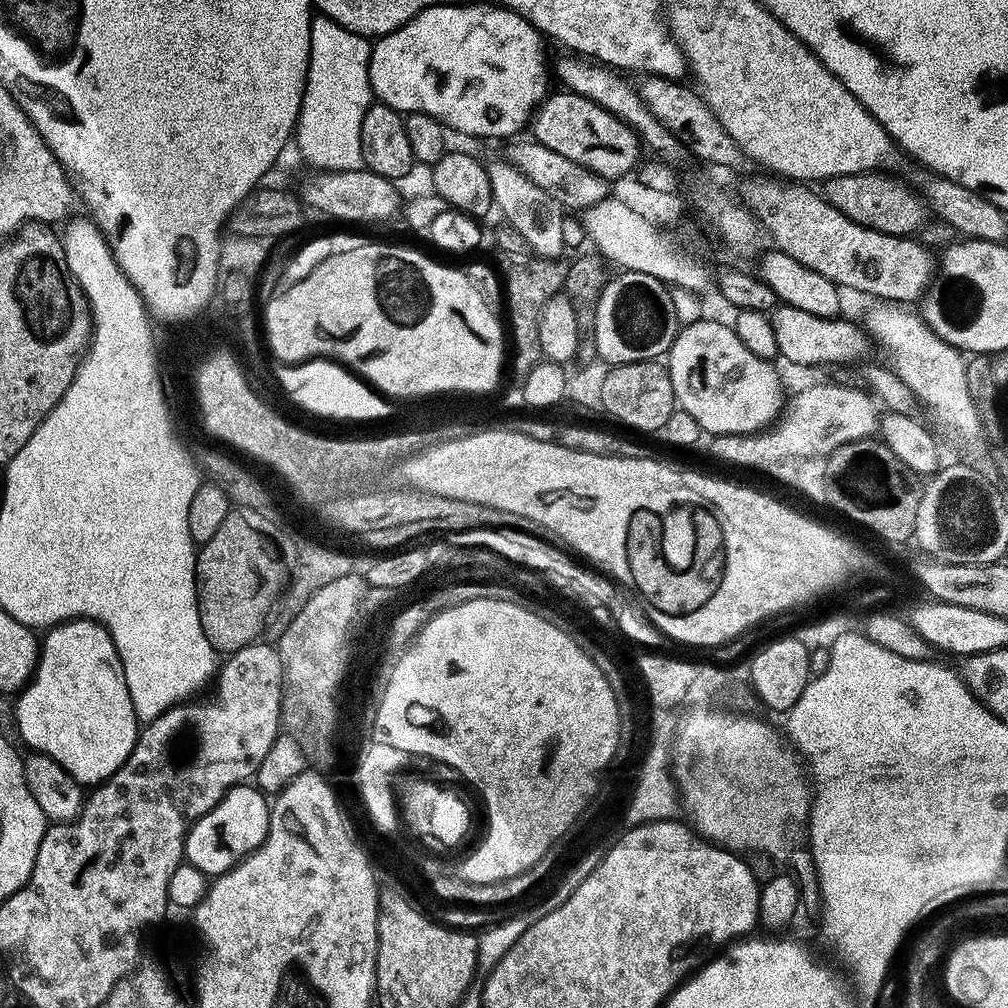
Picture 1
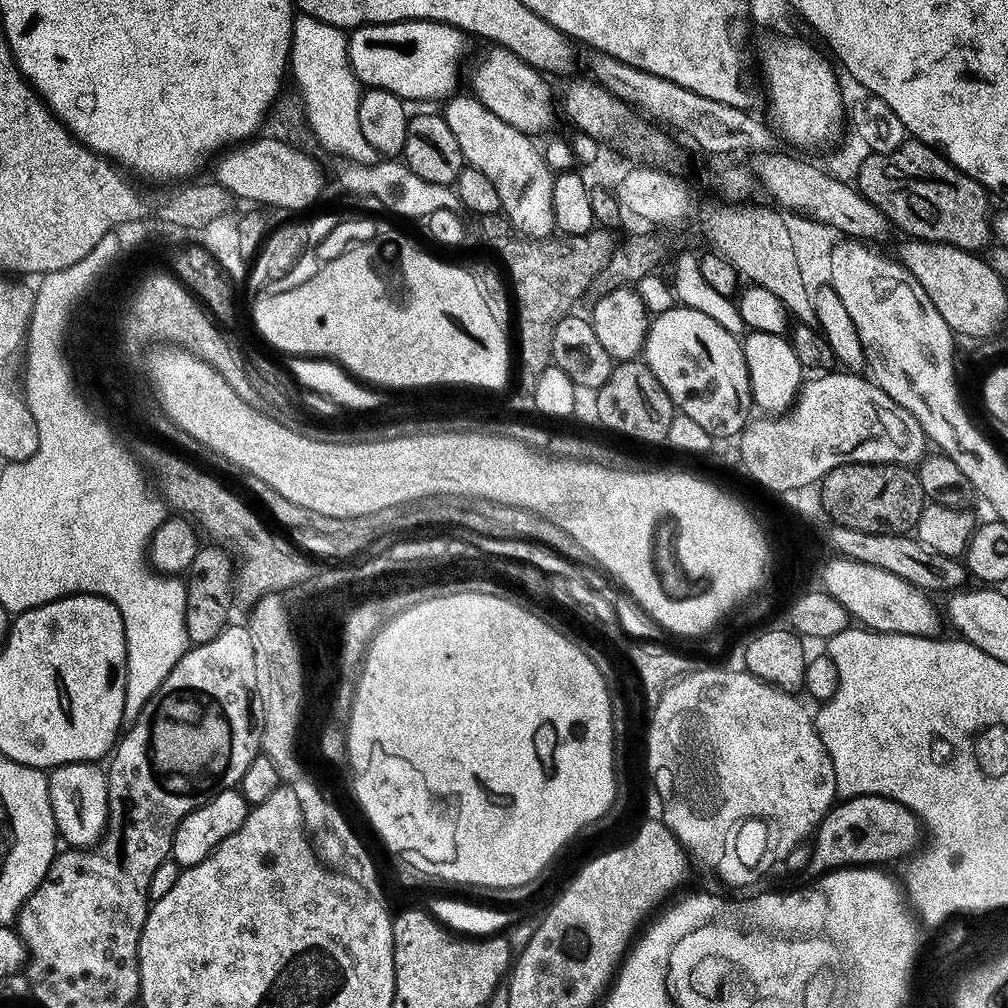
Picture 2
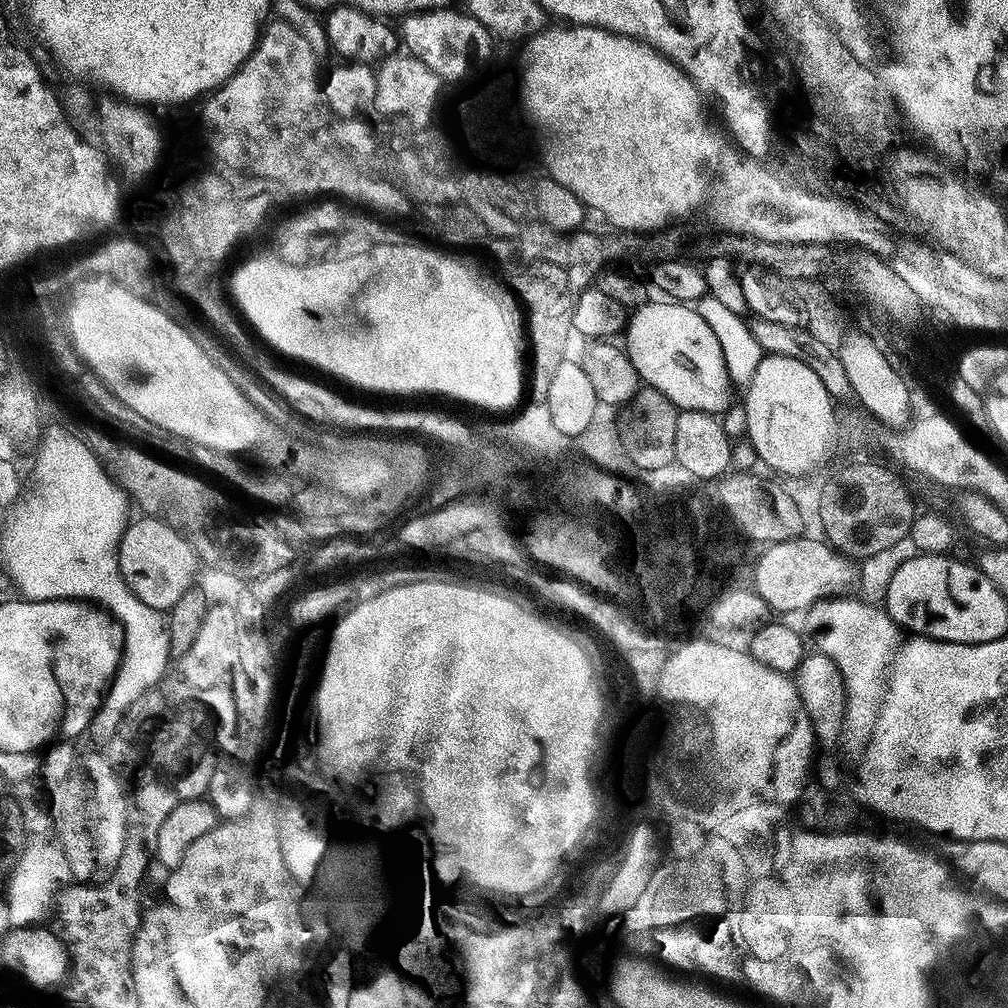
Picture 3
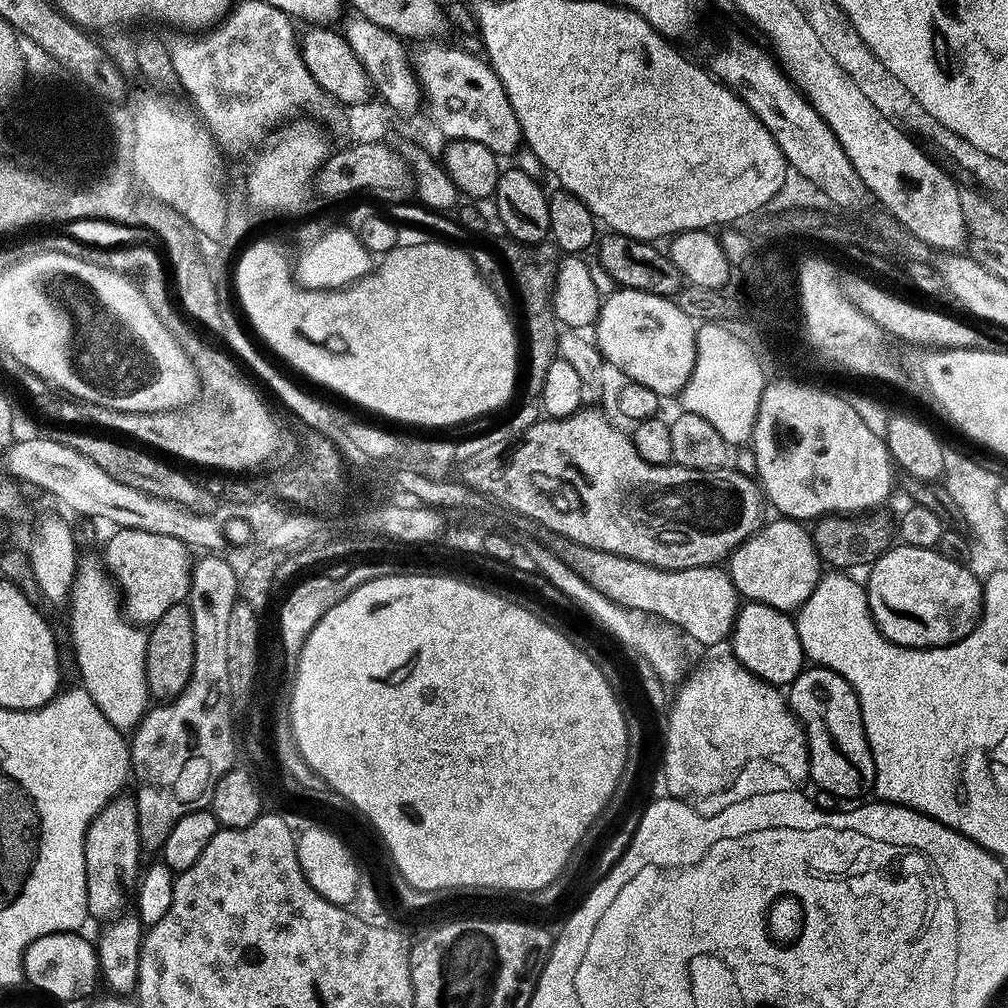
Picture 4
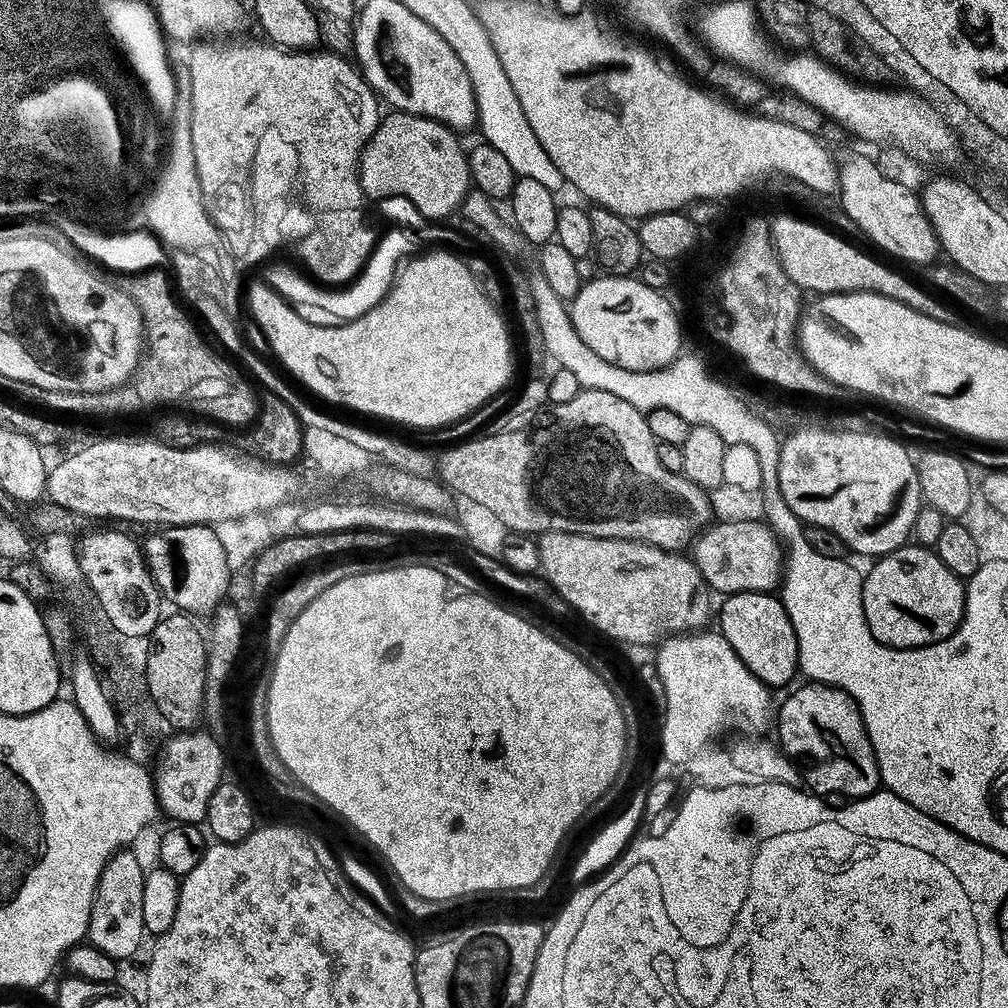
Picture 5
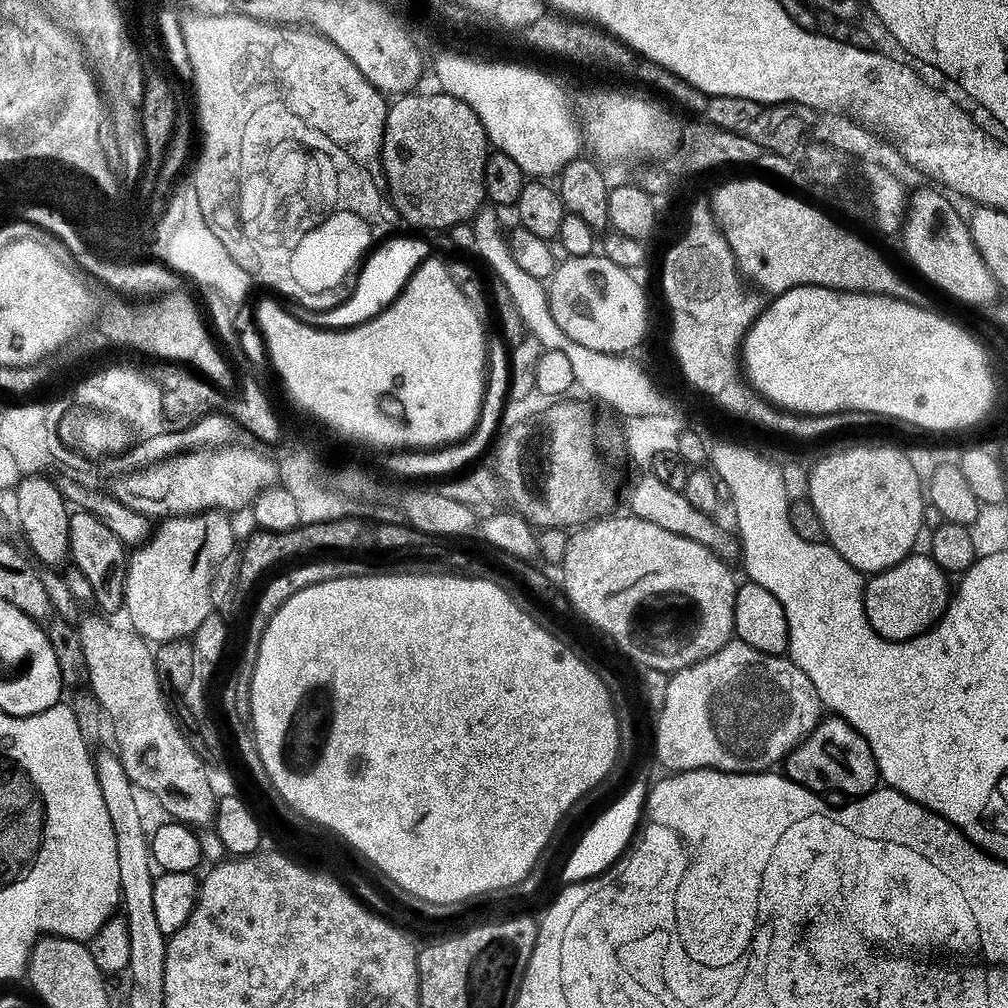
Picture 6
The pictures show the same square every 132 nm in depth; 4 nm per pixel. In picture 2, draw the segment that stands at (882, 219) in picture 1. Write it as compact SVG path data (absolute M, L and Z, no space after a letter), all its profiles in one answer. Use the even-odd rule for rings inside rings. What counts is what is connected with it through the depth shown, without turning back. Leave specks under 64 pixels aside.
M915 138L905 139L903 145L890 153L874 153L866 158L854 181L855 187L892 223L893 229L905 232L913 240L927 240L964 248L970 252L980 250L987 240L993 239L993 217L988 216L989 193L974 178L955 168L941 152L933 150Z

